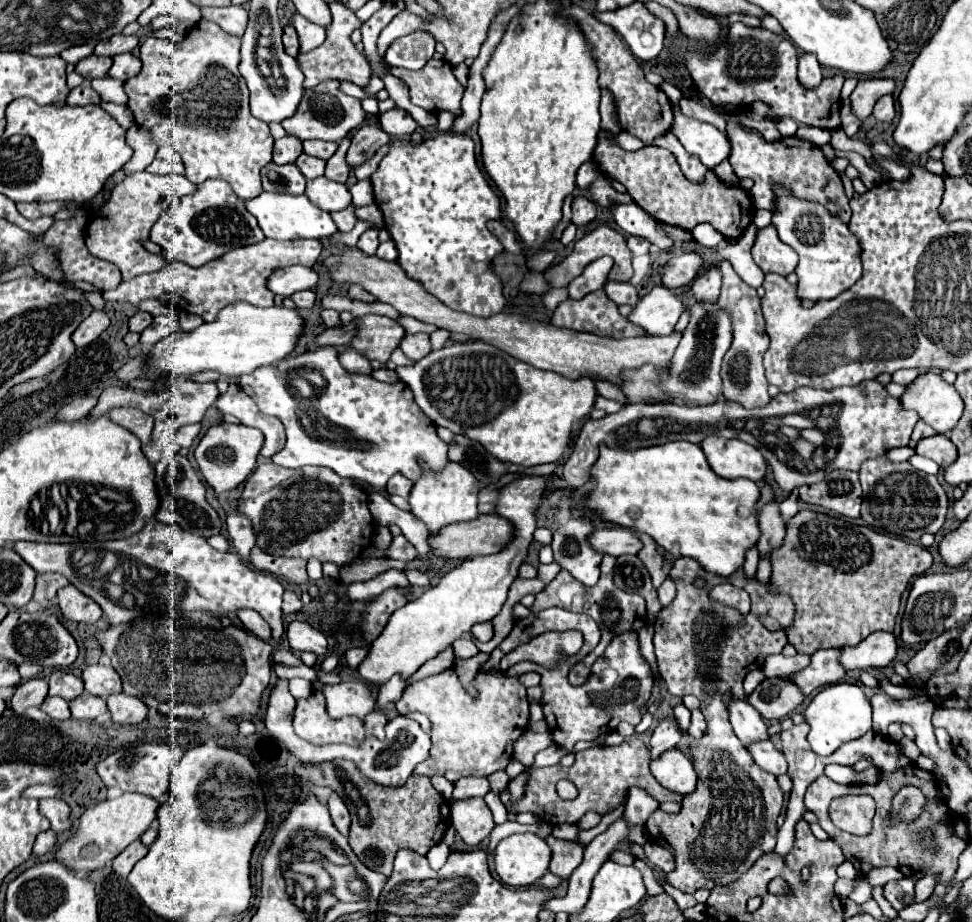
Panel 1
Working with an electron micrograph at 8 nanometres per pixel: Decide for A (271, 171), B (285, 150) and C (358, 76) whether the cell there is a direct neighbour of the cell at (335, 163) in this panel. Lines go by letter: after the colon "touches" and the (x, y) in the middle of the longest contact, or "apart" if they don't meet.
A: apart
B: apart
C: apart

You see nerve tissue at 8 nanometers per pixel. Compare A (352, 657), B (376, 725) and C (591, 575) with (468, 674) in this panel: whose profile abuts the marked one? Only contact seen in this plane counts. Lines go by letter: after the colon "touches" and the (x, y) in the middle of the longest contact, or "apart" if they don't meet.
A: apart
B: apart
C: apart

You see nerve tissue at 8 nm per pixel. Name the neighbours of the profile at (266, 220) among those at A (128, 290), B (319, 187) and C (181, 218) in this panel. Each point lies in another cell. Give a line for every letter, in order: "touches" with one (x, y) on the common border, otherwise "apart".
A: touches (292, 239)
B: touches (316, 204)
C: touches (256, 219)

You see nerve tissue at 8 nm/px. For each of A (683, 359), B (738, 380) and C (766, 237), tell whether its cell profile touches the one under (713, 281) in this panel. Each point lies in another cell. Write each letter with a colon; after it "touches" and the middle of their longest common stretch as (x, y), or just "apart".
A: touches (703, 302)
B: touches (721, 283)
C: apart

